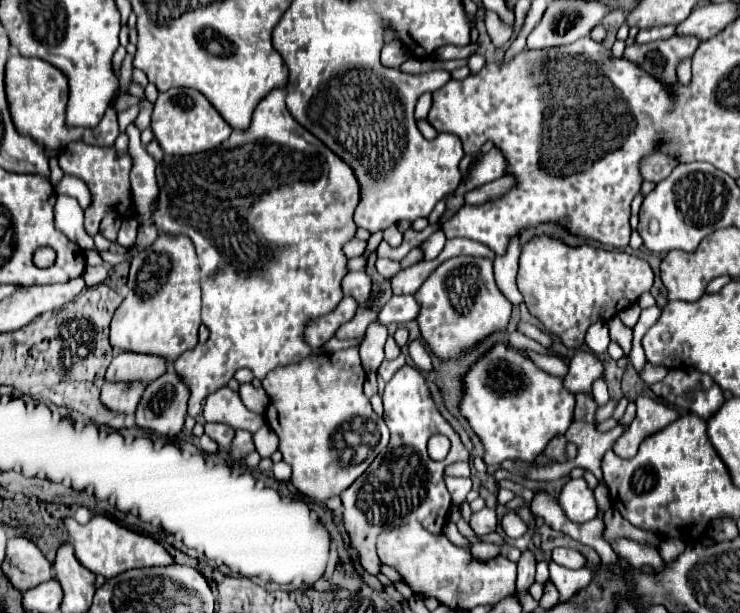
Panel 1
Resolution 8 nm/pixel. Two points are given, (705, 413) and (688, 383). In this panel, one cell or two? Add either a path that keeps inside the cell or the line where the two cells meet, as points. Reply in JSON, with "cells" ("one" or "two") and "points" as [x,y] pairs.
{"cells":"one","points":[[700,400]]}

